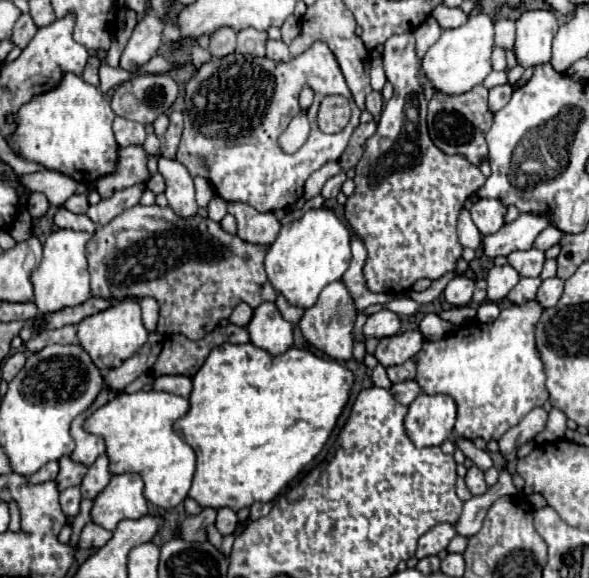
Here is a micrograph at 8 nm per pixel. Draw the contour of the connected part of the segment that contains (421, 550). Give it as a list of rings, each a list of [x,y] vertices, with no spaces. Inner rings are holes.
[[[439,522],[435,524],[429,532],[425,532],[419,538],[419,546],[417,546],[417,558],[425,558],[431,554],[439,554],[443,548],[447,548],[447,544],[451,542],[451,538],[457,534],[455,524],[449,522]]]

